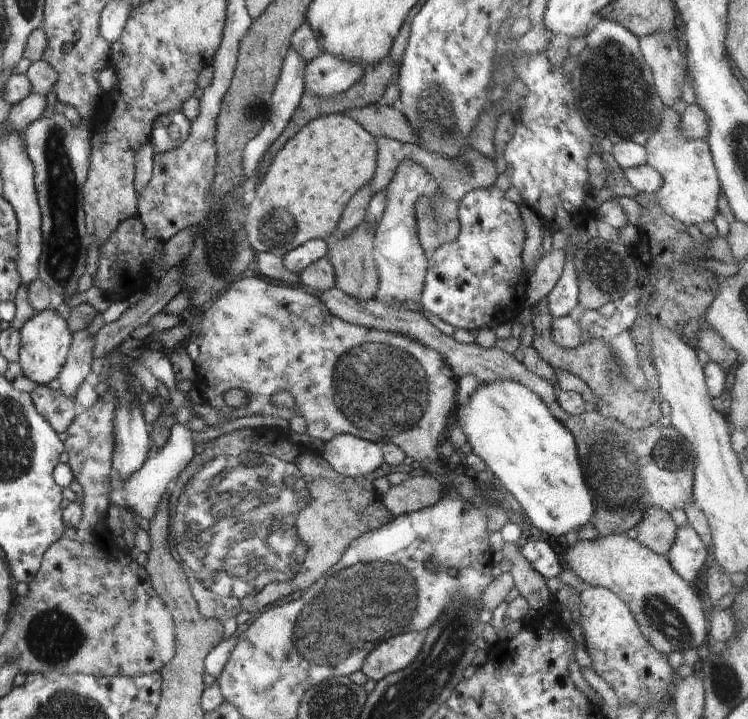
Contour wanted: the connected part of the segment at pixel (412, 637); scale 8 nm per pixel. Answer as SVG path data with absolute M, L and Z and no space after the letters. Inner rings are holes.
M406 632L380 642L366 656L361 671L376 682L407 668L422 651L425 634Z

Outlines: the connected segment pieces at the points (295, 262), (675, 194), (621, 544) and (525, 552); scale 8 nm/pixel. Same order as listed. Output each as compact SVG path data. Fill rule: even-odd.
M313 239L281 258L283 268L291 274L298 275L310 267L316 260L328 256L328 242L324 239Z
M664 108L659 130L645 145L647 165L662 176L662 187L655 193L665 214L682 225L698 225L713 222L718 211L721 192L712 156L706 141L688 139L681 132L681 115L671 108Z
M620 534L595 539L594 541L579 539L578 542L568 548L566 558L568 559L568 568L574 571L584 583L605 587L627 605L642 637L662 655L697 649L706 640L709 640L710 623L708 616L702 609L698 591L692 584L687 584L688 582L674 572L664 556L655 554L636 540Z
M530 540L520 550L523 558L528 560L528 563L545 580L556 578L556 576L559 576L563 572L559 556L546 540L544 542Z

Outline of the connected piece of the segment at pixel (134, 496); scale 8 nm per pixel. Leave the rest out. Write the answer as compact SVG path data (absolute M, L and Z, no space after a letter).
M178 423L171 429L171 434L165 446L157 453L151 452L141 470L130 476L126 481L111 480L109 493L110 508L126 508L140 518L151 520L158 511L168 486L177 479L184 468L195 458L192 434L187 426Z

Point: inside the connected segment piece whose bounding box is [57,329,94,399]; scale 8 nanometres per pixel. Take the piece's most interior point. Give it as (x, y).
(80, 356)

